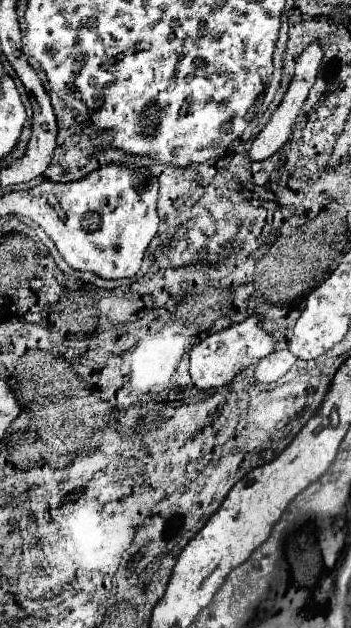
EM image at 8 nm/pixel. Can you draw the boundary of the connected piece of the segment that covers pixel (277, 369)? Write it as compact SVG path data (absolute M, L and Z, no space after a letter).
M279 349L257 363L255 379L259 383L275 383L295 365L295 361L297 361L297 357L289 349Z

